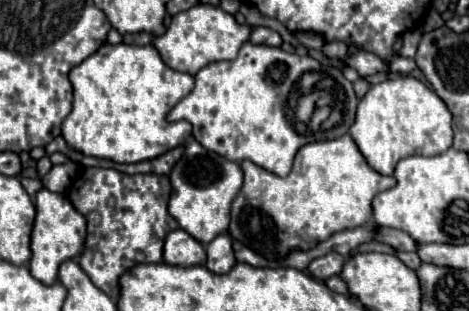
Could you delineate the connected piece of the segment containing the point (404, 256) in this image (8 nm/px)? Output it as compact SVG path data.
M396 250L396 256L398 256L408 268L412 268L412 270L416 270L416 268L420 266L420 258L418 258L416 252L402 252L402 250Z

